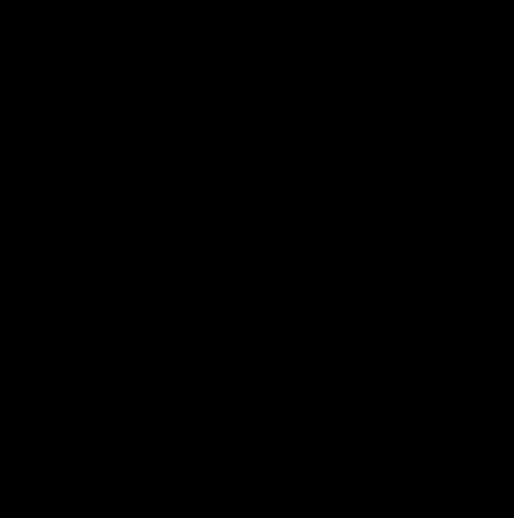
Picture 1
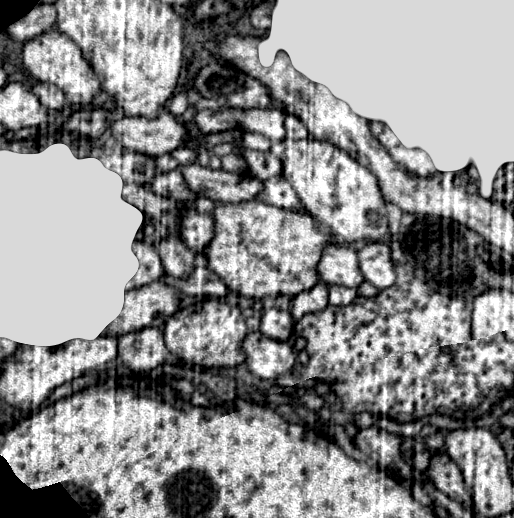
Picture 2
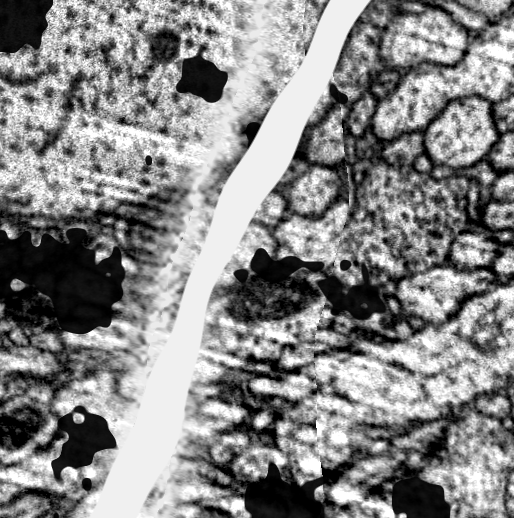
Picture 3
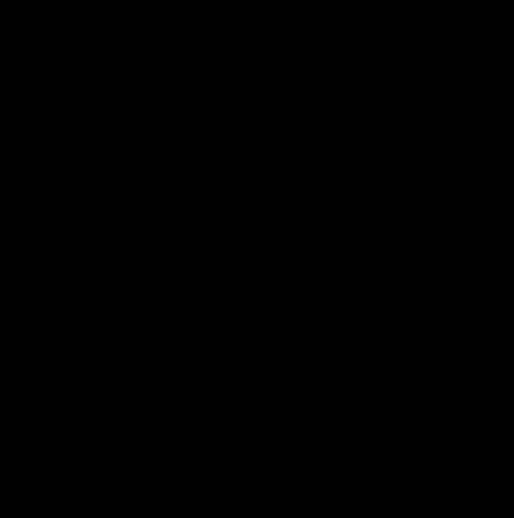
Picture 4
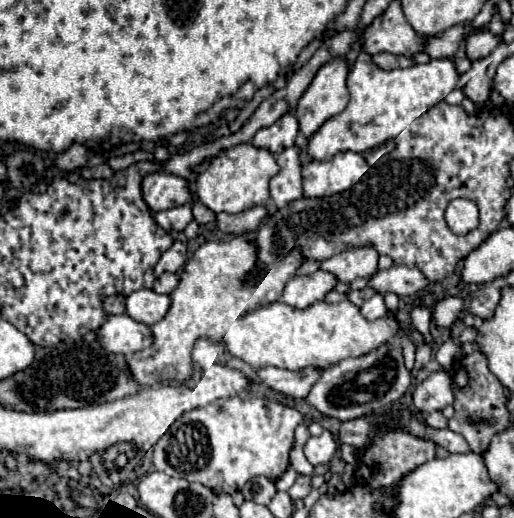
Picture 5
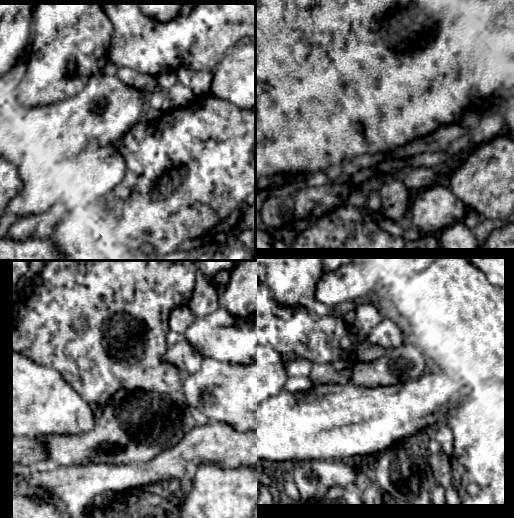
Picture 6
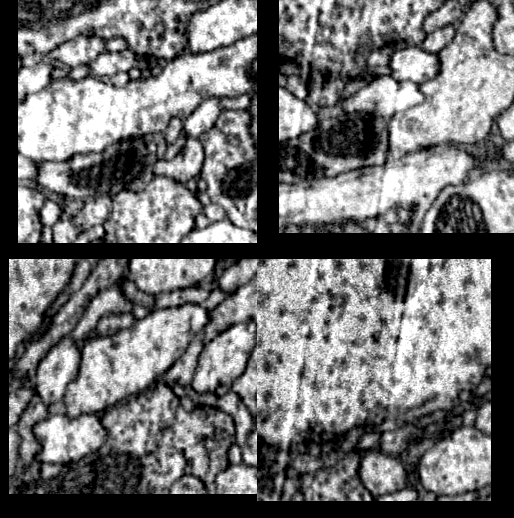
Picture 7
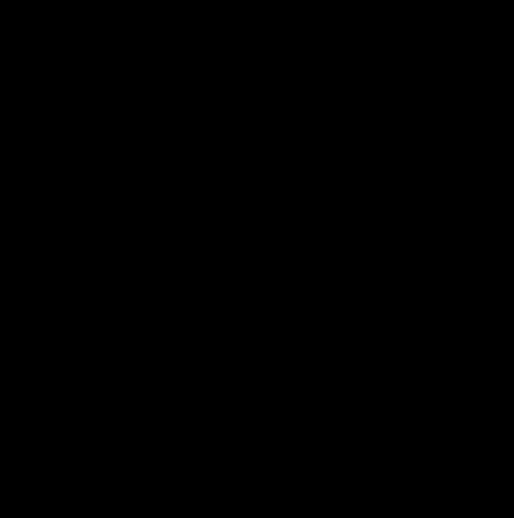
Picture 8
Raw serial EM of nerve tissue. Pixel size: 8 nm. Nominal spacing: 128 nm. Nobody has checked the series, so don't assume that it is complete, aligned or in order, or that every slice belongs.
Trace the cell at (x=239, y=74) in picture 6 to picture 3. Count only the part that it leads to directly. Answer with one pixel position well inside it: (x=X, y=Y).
(x=464, y=133)

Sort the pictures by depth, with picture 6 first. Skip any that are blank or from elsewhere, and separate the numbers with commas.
6, 2, 5, 7, 3

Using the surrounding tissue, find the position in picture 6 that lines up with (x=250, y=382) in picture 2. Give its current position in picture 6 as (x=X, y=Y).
(x=430, y=180)

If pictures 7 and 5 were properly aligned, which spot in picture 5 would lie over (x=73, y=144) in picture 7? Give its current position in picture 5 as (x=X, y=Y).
(x=325, y=364)

